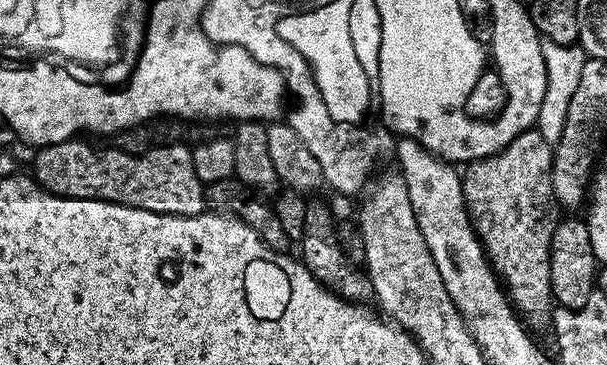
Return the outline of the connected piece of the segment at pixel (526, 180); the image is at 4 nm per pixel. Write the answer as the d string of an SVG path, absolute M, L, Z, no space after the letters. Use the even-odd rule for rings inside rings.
M524 131L515 137L515 141L494 151L493 154L475 158L469 168L464 168L461 180L465 209L469 213L477 238L485 249L489 266L503 284L513 307L533 323L541 323L544 319L546 322L550 318L553 299L549 250L555 218L553 219L552 213L545 208L553 199L553 148L554 144L544 139L540 131Z

